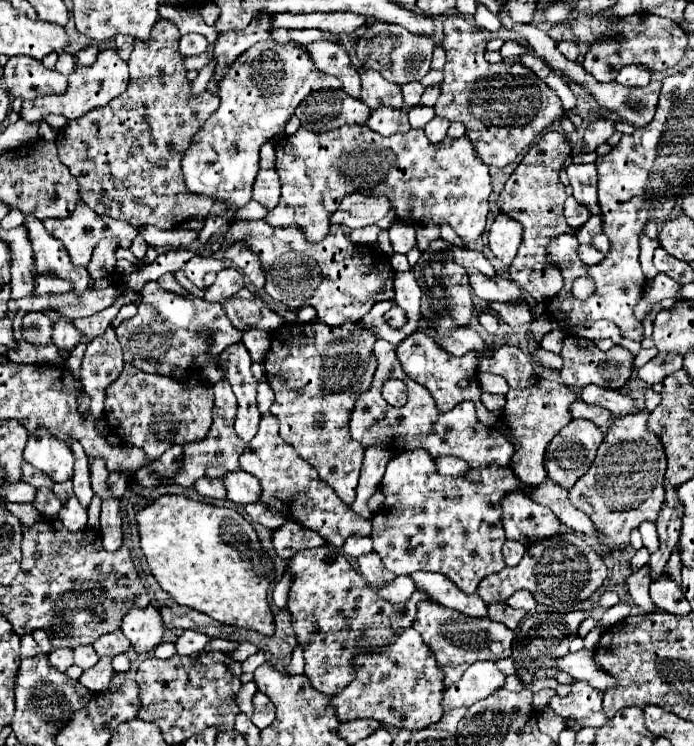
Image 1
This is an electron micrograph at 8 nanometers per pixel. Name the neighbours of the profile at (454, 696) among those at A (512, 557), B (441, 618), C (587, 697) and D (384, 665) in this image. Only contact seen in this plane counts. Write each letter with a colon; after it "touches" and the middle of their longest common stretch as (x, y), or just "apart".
A: apart
B: touches (468, 667)
C: apart
D: touches (442, 700)

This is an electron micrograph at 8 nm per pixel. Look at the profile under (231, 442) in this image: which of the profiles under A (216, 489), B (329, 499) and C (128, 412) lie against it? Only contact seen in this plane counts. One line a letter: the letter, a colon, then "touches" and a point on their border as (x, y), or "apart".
A: touches (208, 477)
B: touches (240, 456)
C: touches (200, 440)

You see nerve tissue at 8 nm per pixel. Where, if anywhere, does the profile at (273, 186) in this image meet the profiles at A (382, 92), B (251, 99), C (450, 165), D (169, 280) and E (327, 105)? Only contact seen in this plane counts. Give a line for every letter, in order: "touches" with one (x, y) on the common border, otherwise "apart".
A: apart
B: touches (253, 183)
C: touches (279, 191)
D: apart
E: apart

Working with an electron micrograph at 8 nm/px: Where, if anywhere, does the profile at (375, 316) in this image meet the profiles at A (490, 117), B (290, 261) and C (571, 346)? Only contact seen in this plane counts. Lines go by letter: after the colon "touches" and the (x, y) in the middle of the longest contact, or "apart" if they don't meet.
A: apart
B: touches (374, 304)
C: apart

